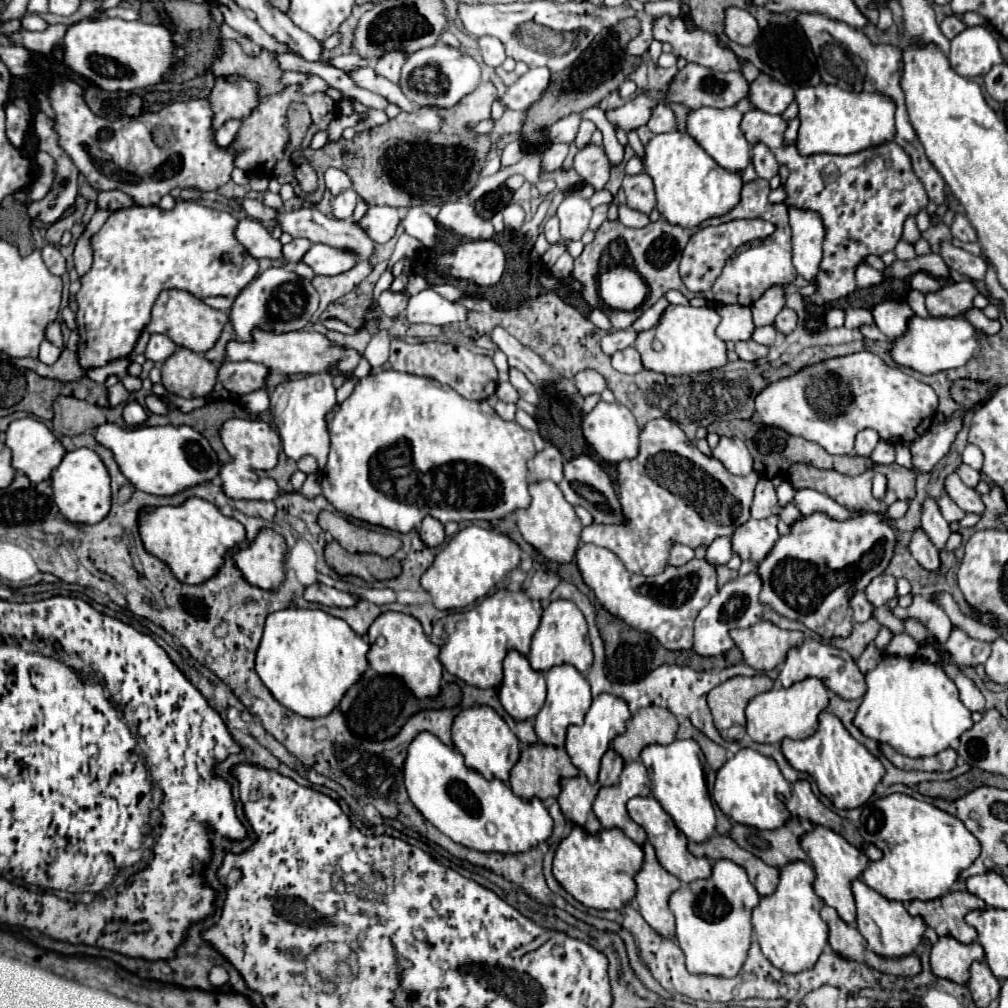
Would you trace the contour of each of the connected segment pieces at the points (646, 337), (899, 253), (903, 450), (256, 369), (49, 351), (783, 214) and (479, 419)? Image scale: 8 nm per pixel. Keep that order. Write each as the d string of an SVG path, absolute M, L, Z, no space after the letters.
M670 304L654 328L638 334L634 348L640 352L644 368L660 372L664 376L686 376L708 372L726 364L726 344L716 336L718 324L720 314L714 308Z
M900 240L900 242L896 244L894 254L896 254L896 258L898 258L898 260L910 260L910 258L914 258L914 256L916 256L914 246L912 246L910 242L906 242L906 240Z
M898 444L896 446L896 462L904 468L912 468L912 460L910 460L910 448L906 444Z
M226 360L218 368L218 382L236 394L248 394L258 388L264 388L264 378L268 374L268 368L264 364L256 362L230 362Z
M44 340L44 342L40 344L40 356L38 356L40 362L44 362L44 364L54 364L54 362L58 360L58 356L60 356L60 348L52 346L48 340Z
M766 202L766 216L764 220L772 222L776 226L776 232L768 236L764 242L756 242L750 248L736 250L728 262L718 280L714 282L714 288L706 292L706 300L714 304L742 304L750 306L756 302L768 288L772 286L786 286L796 278L794 266L792 266L792 248L790 248L790 224L788 224L788 210L786 204L770 204Z
M382 370L362 378L332 420L330 454L322 472L330 486L322 486L322 496L350 518L398 534L418 528L426 514L442 524L462 520L496 522L530 504L526 464L534 454L536 446L530 432L516 422L500 420L486 400L470 402L438 380Z

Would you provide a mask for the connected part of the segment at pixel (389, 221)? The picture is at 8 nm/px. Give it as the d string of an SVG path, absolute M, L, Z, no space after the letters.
M370 206L364 218L360 220L360 228L370 236L374 242L388 242L398 224L400 224L400 210L390 206Z

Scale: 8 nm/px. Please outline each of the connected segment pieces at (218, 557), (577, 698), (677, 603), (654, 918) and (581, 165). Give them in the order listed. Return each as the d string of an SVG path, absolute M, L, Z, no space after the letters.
M194 496L180 506L142 508L138 512L138 532L144 548L162 560L176 580L184 584L200 584L202 580L208 580L220 568L226 550L246 538L246 530L238 520L224 516L214 504Z
M562 664L562 666L556 666L552 668L548 674L546 674L546 684L548 684L548 696L546 696L546 704L542 706L542 710L538 712L538 716L534 718L534 730L536 730L536 736L542 744L546 746L564 746L566 742L566 728L568 724L572 722L582 722L588 708L590 708L590 702L592 702L592 696L590 696L590 684L586 682L586 678L570 664Z
M580 544L576 550L576 564L584 584L594 592L596 600L610 614L618 616L636 630L652 634L668 650L692 648L694 620L714 596L714 592L718 592L716 568L710 566L706 560L696 558L680 568L668 566L662 574L646 578L636 574L632 576L614 552L594 544Z
M650 842L644 844L644 866L634 880L638 886L636 904L642 918L662 938L674 938L674 916L668 908L668 898L680 888L680 880L660 866Z
M588 144L588 146L584 146L576 154L576 158L574 158L574 170L582 176L585 184L592 184L594 190L602 190L606 186L608 178L610 178L610 160L608 160L608 156L606 156L606 152L604 152L602 146Z

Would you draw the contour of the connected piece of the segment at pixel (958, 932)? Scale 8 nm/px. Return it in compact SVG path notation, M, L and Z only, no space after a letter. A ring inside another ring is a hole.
M948 892L946 896L922 902L914 900L908 906L912 916L920 916L926 926L934 928L938 936L954 936L962 944L972 944L976 940L976 930L964 922L964 916L972 910L984 910L986 904L970 892Z

